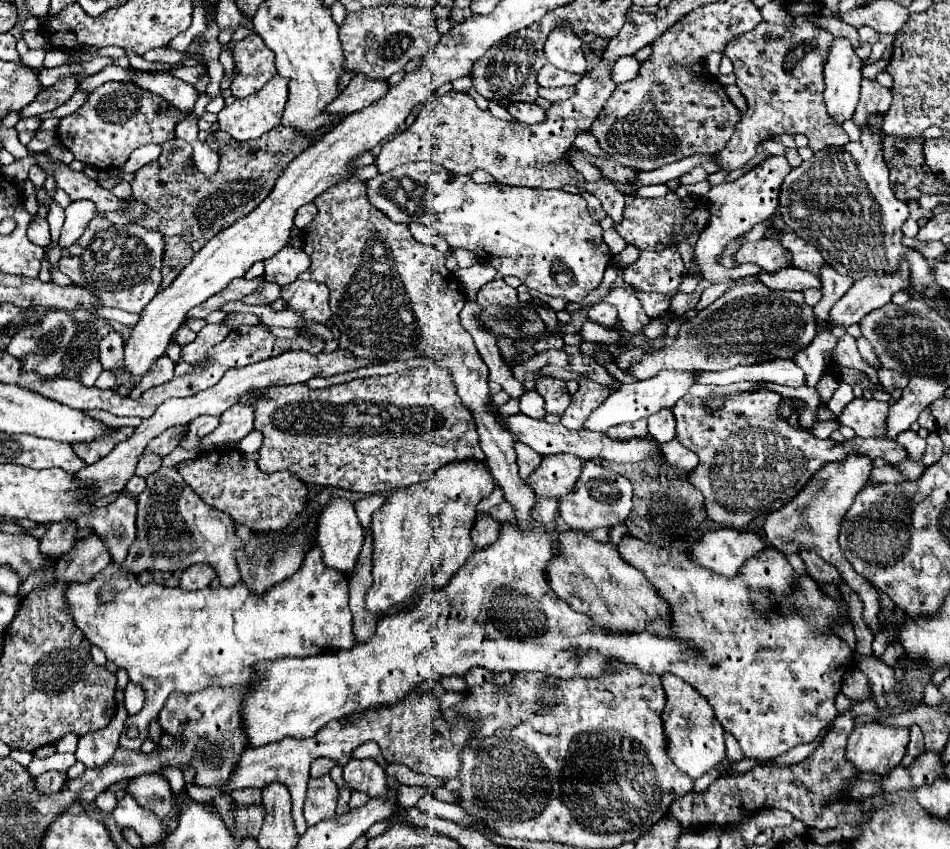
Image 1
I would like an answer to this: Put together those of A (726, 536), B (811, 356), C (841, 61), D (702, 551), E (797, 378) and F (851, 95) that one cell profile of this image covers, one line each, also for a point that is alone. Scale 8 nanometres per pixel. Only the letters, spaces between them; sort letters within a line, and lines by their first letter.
A D
B
C F
E

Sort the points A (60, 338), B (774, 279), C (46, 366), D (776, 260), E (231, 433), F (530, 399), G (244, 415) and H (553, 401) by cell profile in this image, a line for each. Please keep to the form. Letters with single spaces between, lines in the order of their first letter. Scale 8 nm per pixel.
A C
B
D
E G
F
H

